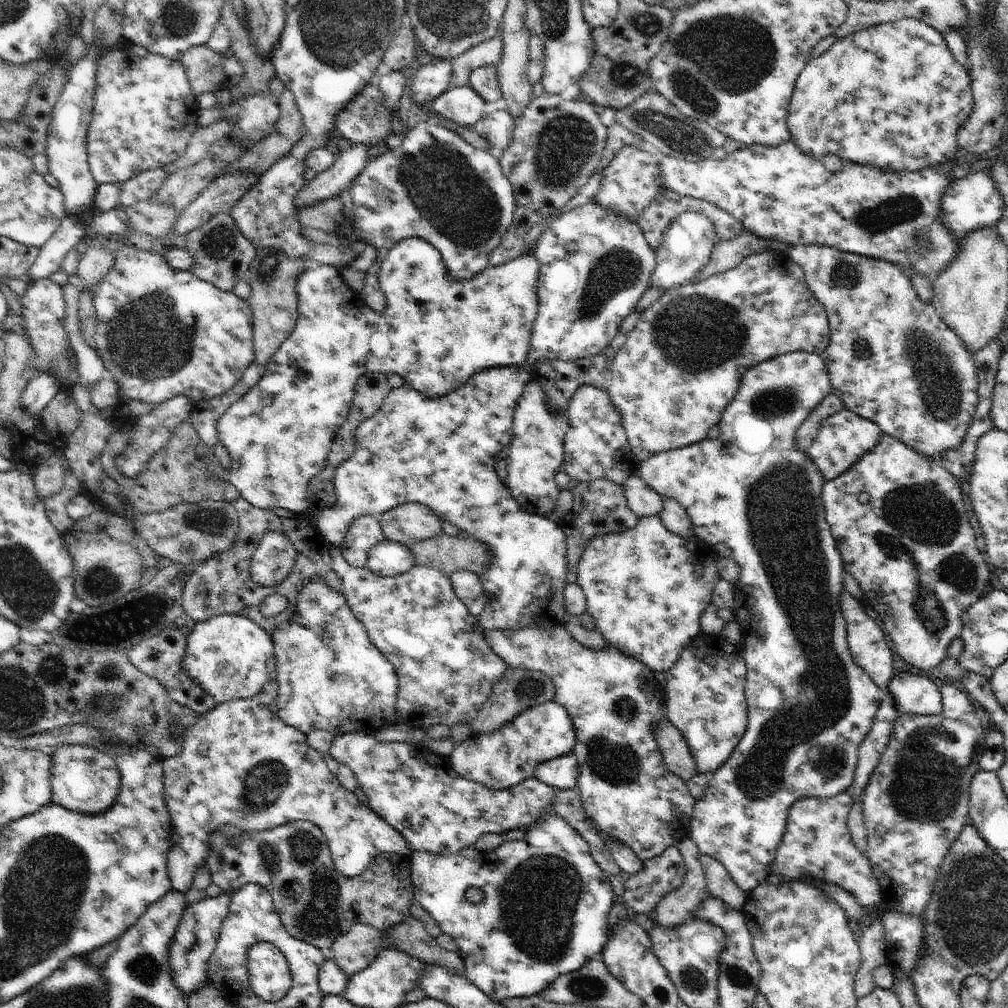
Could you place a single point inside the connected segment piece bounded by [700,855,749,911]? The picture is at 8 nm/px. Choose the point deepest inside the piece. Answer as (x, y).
(720, 883)

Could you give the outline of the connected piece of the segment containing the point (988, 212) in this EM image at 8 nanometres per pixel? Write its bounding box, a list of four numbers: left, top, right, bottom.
[940,168,1004,236]

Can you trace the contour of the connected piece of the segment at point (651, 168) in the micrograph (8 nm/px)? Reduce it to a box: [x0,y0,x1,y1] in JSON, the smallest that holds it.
[591,146,664,220]

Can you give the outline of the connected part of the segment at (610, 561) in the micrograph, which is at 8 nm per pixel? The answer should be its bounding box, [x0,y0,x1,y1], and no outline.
[576,514,720,673]

